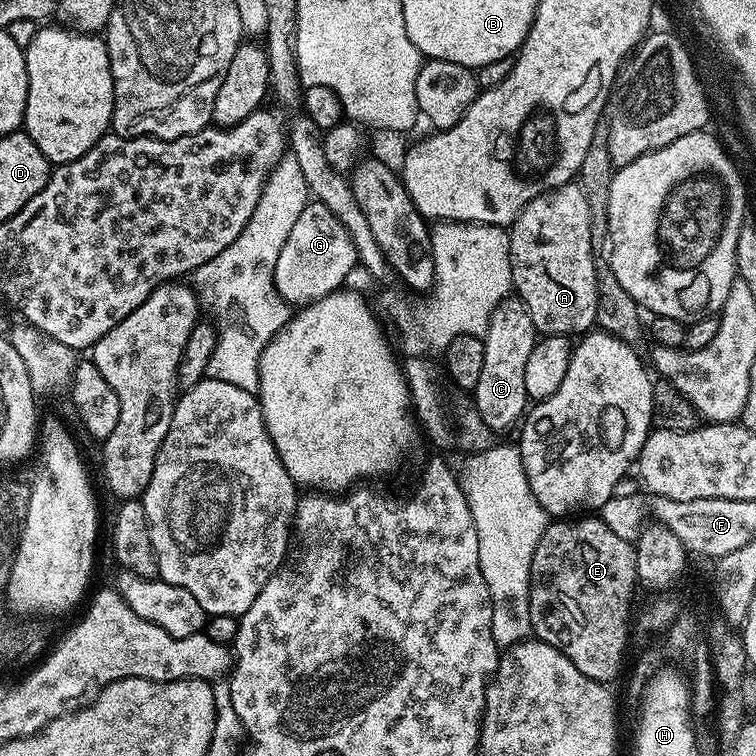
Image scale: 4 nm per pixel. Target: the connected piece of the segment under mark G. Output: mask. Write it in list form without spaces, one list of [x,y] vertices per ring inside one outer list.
[[[310,202],[302,210],[298,222],[290,229],[290,235],[278,254],[274,270],[276,292],[281,300],[294,308],[301,308],[320,301],[344,285],[348,272],[358,264],[357,251],[342,226],[330,210],[319,202]]]

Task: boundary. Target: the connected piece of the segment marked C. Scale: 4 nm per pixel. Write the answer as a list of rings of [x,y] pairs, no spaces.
[[[519,298],[503,300],[490,318],[488,333],[484,341],[484,361],[482,375],[478,377],[478,386],[474,389],[476,404],[474,411],[493,433],[504,432],[512,423],[525,415],[530,401],[526,394],[526,362],[530,359],[530,350],[534,350],[538,333],[526,306]]]

